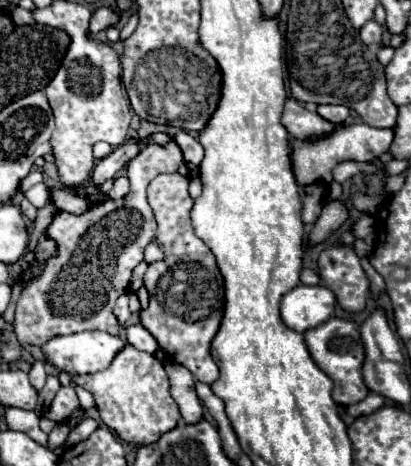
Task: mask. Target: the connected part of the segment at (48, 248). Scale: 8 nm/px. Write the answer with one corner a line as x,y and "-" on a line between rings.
42,235
42,237
38,239
38,247
36,247
34,257
36,257
38,261
44,261
46,257
50,257
50,255
54,255
54,253
56,253
54,241
50,241
46,235

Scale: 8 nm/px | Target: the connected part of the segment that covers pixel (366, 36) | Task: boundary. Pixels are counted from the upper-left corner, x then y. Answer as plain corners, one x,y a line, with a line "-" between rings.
368,21
362,29
360,29
360,37
366,45
370,43
380,43
382,39
382,27
376,23
376,21

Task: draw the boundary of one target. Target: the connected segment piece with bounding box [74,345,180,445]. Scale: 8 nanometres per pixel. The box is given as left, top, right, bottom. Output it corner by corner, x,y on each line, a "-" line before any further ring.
126,345
114,357
108,369
74,377
74,383
78,383
94,395
100,419
126,443
156,443
160,435
176,427
180,419
176,401
170,395
170,379
164,371
164,365
154,355
138,351
132,345

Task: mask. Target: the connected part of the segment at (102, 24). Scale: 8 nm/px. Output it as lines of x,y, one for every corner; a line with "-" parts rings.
106,7
98,9
98,11
94,13
94,17
92,17
92,23
90,23
90,31
92,31
92,35
98,33
98,31
102,31
102,29
106,29
106,27
110,27
110,25
114,25
118,19
120,19
120,17
118,17
116,11
106,9

